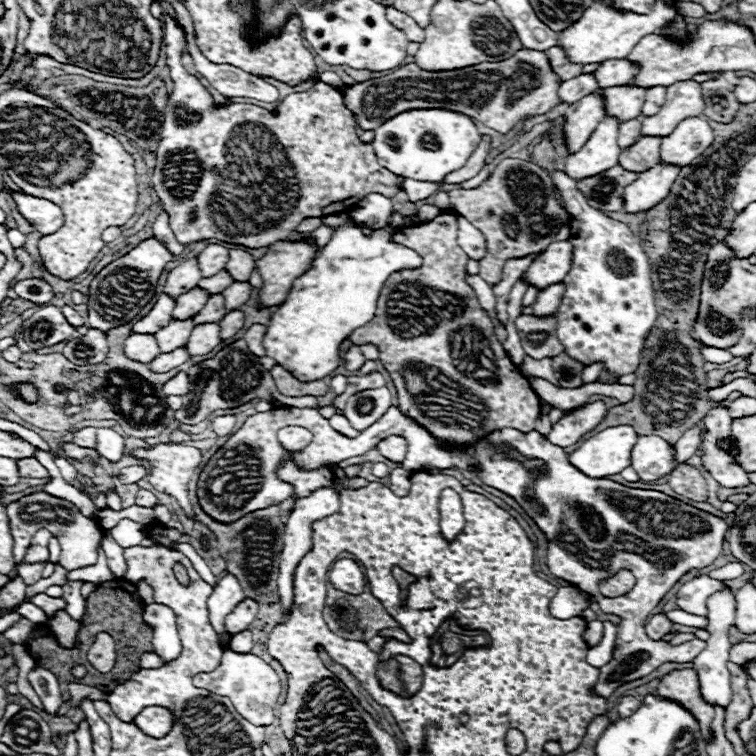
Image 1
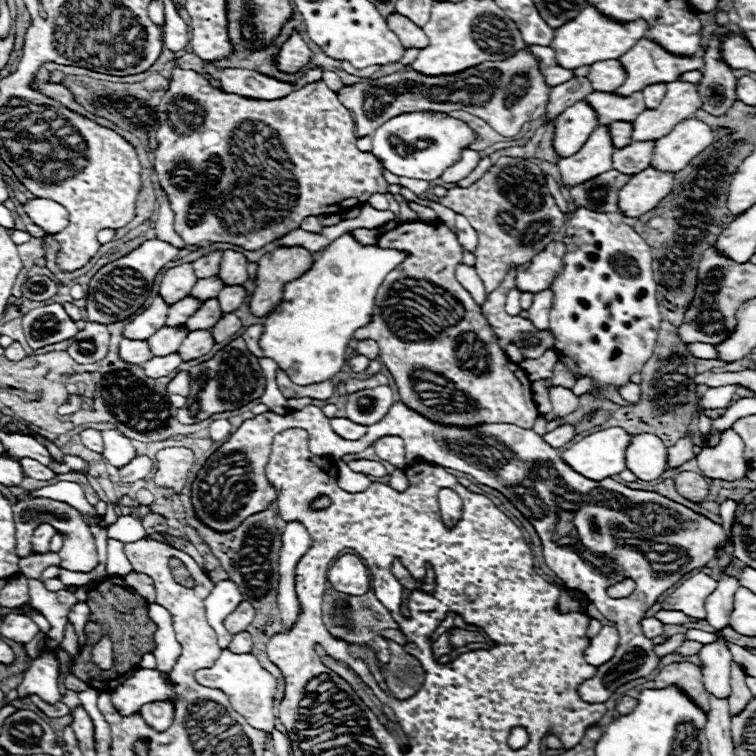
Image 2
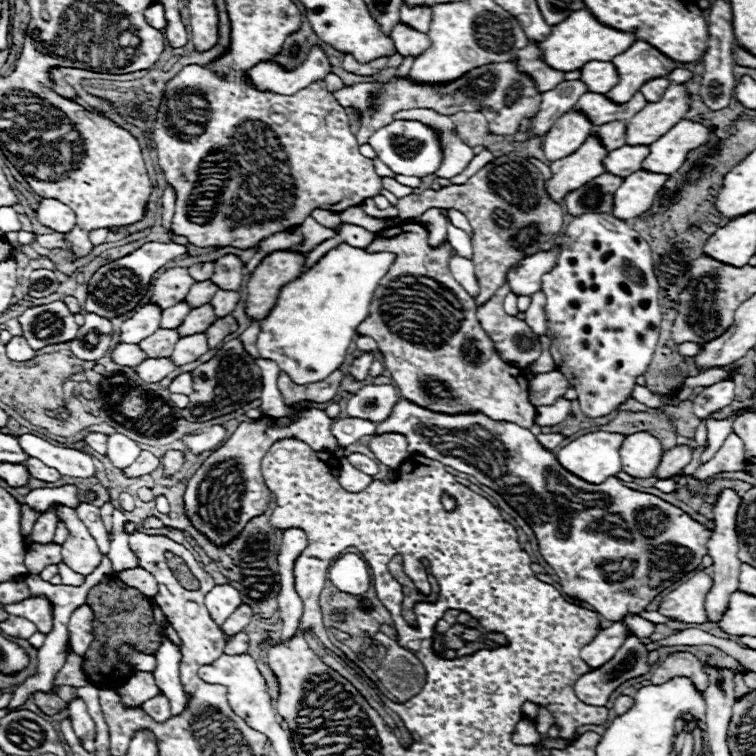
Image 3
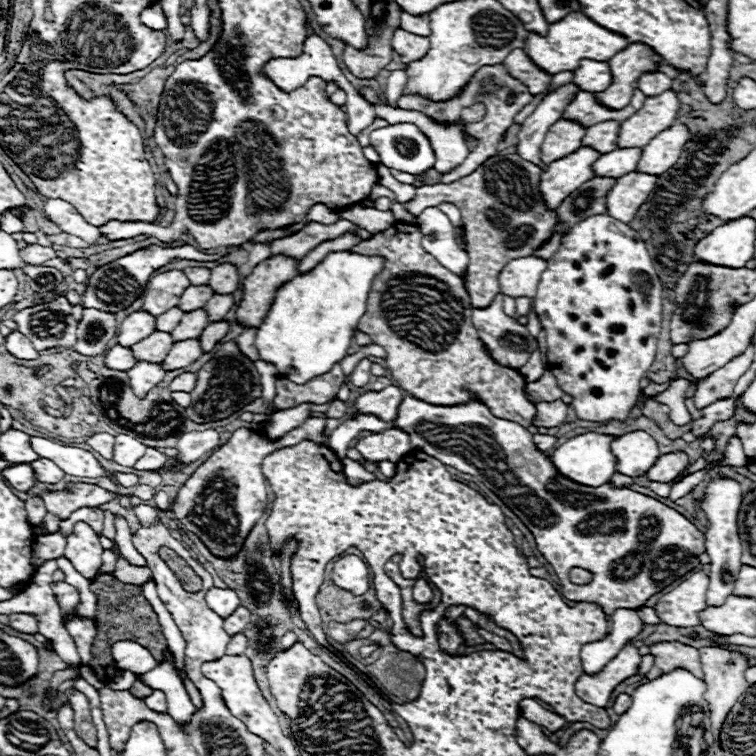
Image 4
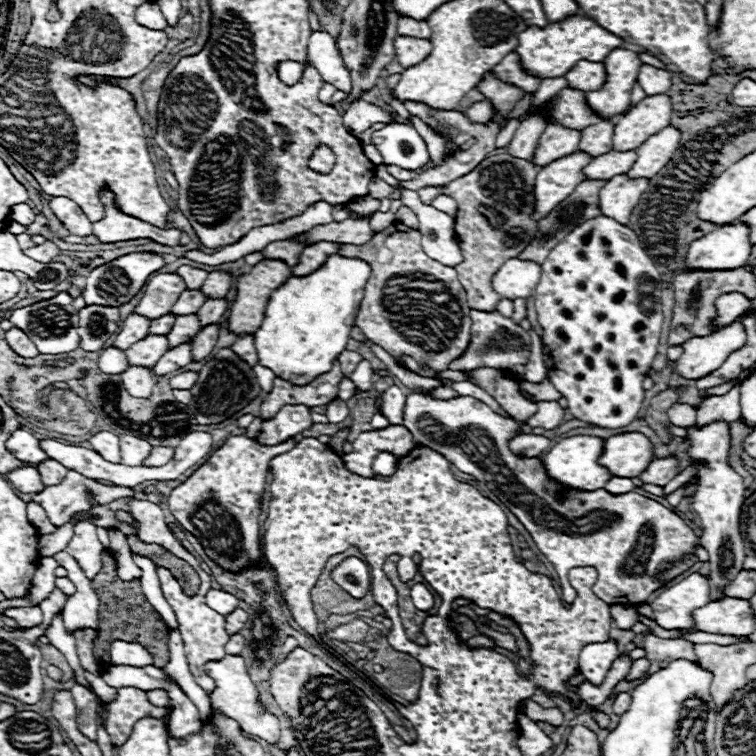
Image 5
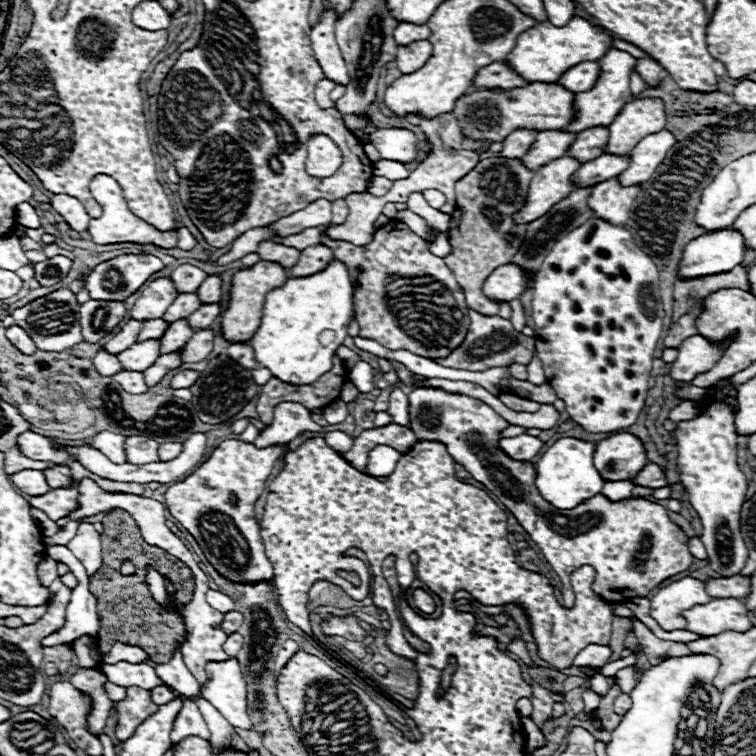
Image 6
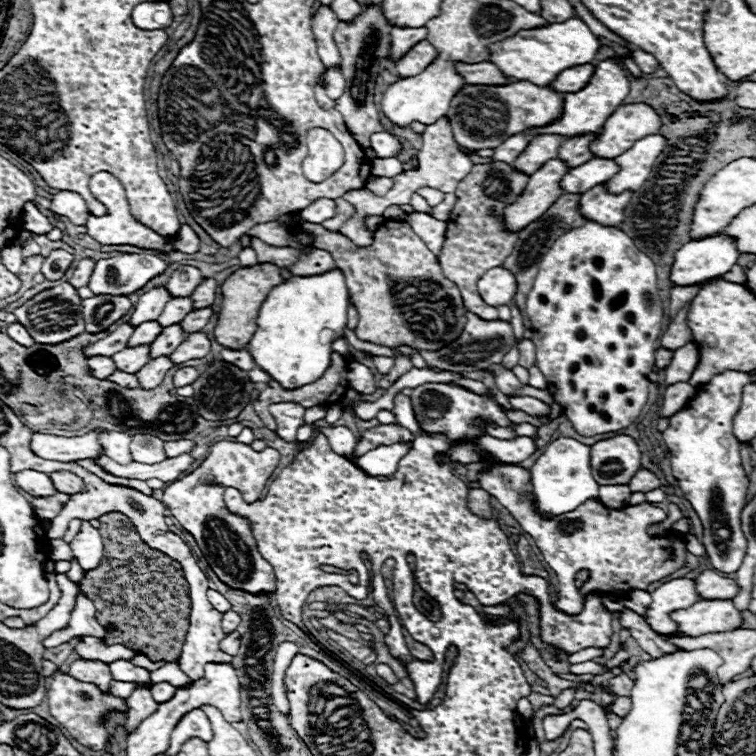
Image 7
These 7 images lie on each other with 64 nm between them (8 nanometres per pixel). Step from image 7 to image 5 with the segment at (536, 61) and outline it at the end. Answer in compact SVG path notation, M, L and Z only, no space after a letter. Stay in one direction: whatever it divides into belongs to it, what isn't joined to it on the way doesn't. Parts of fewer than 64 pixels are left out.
M582 14L570 16L570 18L566 18L562 22L556 22L556 24L548 24L546 28L528 28L526 32L522 32L518 36L518 40L520 40L520 44L518 44L516 52L520 54L522 66L530 74L540 74L540 78L564 76L580 60L604 62L604 58L612 50L616 50L624 44L622 38L618 38L616 34L604 30L600 24L596 24L594 20L590 20Z

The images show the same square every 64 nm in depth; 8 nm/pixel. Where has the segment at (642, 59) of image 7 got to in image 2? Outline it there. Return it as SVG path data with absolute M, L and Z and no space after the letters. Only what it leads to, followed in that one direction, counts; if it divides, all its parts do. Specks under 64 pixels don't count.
M652 84L652 86L646 86L644 90L644 102L646 102L646 108L652 110L654 106L658 106L666 94L666 84Z

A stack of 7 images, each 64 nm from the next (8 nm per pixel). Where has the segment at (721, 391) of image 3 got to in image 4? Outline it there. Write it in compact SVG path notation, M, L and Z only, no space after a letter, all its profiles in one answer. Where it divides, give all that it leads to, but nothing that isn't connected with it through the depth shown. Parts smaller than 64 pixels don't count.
M750 346L742 356L734 358L730 364L722 366L722 370L716 370L706 380L700 380L698 388L694 392L696 408L704 410L706 406L710 406L718 400L730 398L732 390L734 390L734 384L750 368L752 360L754 360L754 346Z

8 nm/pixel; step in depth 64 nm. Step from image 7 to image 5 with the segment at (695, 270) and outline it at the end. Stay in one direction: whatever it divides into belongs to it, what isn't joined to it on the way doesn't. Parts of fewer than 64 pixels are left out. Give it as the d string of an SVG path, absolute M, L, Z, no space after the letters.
M736 222L718 226L714 232L690 244L686 254L686 268L696 270L734 270L746 266L752 242L750 226Z

